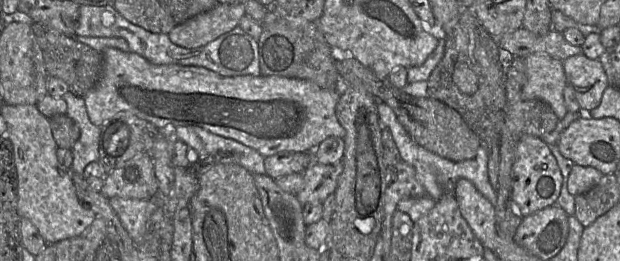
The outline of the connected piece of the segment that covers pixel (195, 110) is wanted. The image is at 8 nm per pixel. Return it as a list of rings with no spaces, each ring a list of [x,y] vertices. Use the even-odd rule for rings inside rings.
[[[107,48],[102,55],[99,80],[84,97],[90,121],[101,128],[115,116],[130,115],[152,123],[162,133],[172,133],[170,130],[176,126],[198,126],[253,148],[264,157],[280,152],[313,152],[328,137],[346,135],[336,116],[338,89],[323,89],[308,80],[282,76],[224,77],[198,66],[156,65],[136,53],[117,48]]]

